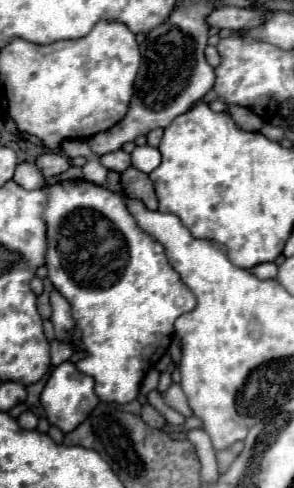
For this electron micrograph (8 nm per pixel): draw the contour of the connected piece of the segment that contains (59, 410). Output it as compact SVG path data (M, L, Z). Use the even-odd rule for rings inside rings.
M63 362L63 364L55 366L55 370L51 372L51 376L41 392L41 404L47 412L49 424L55 424L63 432L75 430L99 402L99 398L95 398L93 386L95 386L95 380L87 374L81 374L73 362Z

